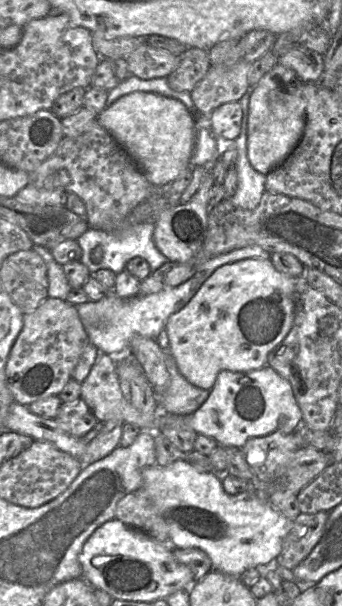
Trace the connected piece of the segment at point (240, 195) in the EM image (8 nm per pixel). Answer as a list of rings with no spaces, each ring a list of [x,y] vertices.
[[[246,92],[241,98],[242,127],[234,146],[238,152],[236,170],[238,173],[238,187],[236,193],[229,197],[235,206],[247,210],[254,210],[260,203],[265,190],[266,176],[256,171],[247,156],[247,127],[249,115],[249,101],[251,92]]]

